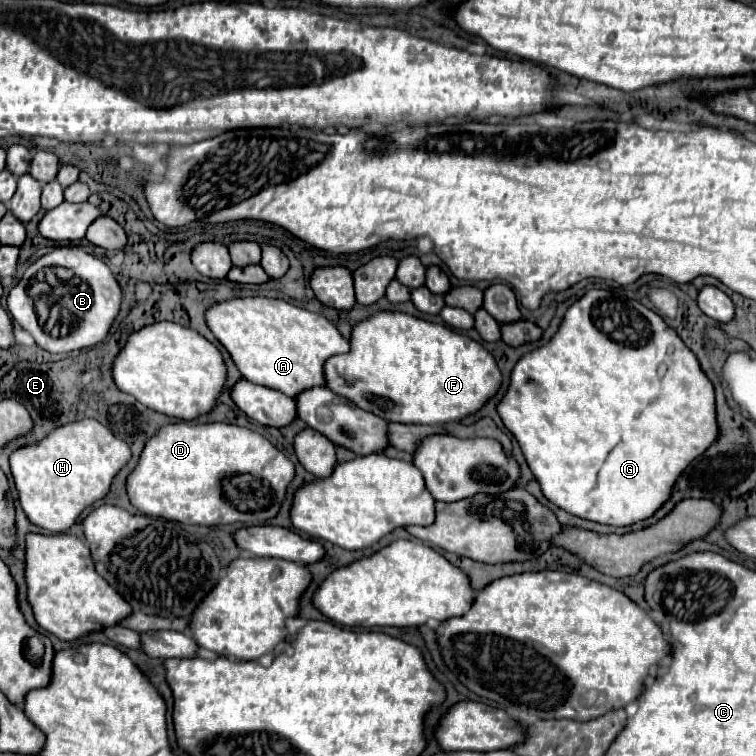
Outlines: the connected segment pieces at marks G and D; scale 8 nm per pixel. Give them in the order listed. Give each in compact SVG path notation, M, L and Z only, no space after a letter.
M589 290L583 298L579 298L575 304L571 304L559 324L559 330L541 348L535 348L527 354L523 354L515 368L511 370L511 382L509 388L503 396L503 400L497 404L497 412L505 424L505 428L515 436L515 440L521 446L521 452L541 486L543 496L553 502L555 506L563 508L565 512L601 522L601 524L611 524L611 526L631 526L639 520L649 518L667 498L669 492L679 478L679 474L701 454L713 440L717 438L717 422L715 422L715 394L713 394L713 384L701 370L695 354L683 344L683 340L675 334L675 330L667 328L663 318L655 314L653 310L645 308L637 300L631 300L623 294L615 294L611 290Z
M177 422L161 428L145 444L125 488L139 514L201 526L233 522L251 526L279 512L293 474L293 462L249 428L223 422Z

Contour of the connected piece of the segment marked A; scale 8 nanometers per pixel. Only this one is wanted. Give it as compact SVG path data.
M247 296L247 298L231 298L217 302L205 310L205 324L213 332L213 336L221 342L221 346L229 352L233 364L237 366L237 370L245 380L279 390L291 398L303 392L305 388L323 386L325 384L323 362L333 354L343 354L349 350L349 342L325 316L297 308L281 298Z

